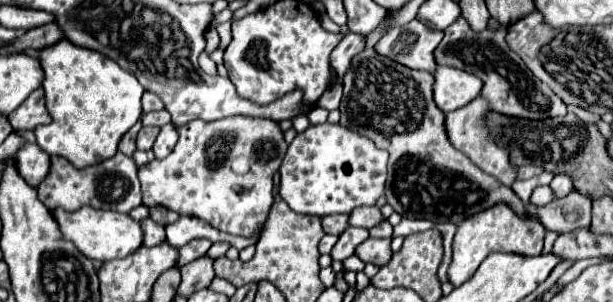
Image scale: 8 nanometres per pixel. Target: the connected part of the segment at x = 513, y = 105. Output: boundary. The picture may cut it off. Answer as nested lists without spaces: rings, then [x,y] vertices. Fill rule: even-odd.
[[[460,16],[456,18],[456,22],[452,22],[452,26],[448,26],[448,30],[444,30],[444,38],[436,48],[436,62],[440,66],[444,64],[458,66],[482,78],[484,82],[482,96],[490,102],[490,108],[498,114],[512,118],[526,118],[526,120],[564,116],[566,104],[528,70],[528,66],[518,58],[518,54],[508,48],[504,36],[506,36],[506,26],[502,26],[496,32],[484,30],[476,34],[474,30],[470,30],[468,22]],[[468,32],[470,32],[470,48],[468,48]]]

